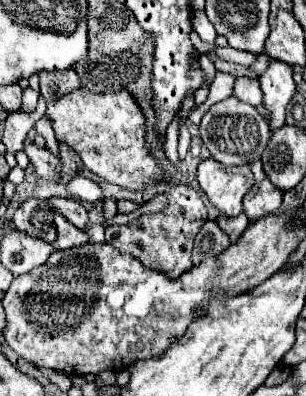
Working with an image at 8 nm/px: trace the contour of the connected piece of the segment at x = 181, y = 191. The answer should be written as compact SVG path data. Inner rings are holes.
M187 185L171 187L167 195L169 195L169 205L165 211L139 215L127 225L109 225L105 229L105 243L117 247L121 253L131 253L149 269L167 273L169 277L179 277L185 269L193 265L191 263L193 239L207 221L207 207L201 195Z

